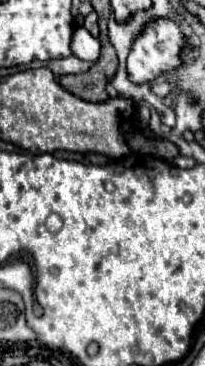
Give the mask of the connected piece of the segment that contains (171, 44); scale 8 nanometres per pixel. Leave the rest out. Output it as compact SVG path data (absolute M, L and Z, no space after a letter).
M153 19L149 21L143 31L135 37L129 57L127 57L127 75L129 81L135 85L153 83L159 75L175 71L183 65L183 49L187 47L187 35L183 29L171 19Z

